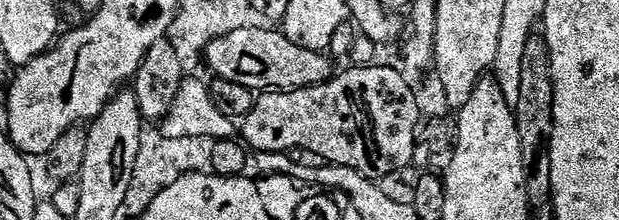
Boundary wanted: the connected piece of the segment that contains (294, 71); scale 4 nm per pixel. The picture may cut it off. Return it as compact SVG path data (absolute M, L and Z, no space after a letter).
M271 27L244 28L214 38L202 55L206 66L208 62L208 68L213 72L211 75L217 80L238 83L251 90L313 88L332 79L333 61L324 52L306 50L290 42L283 31L271 32L269 28Z

